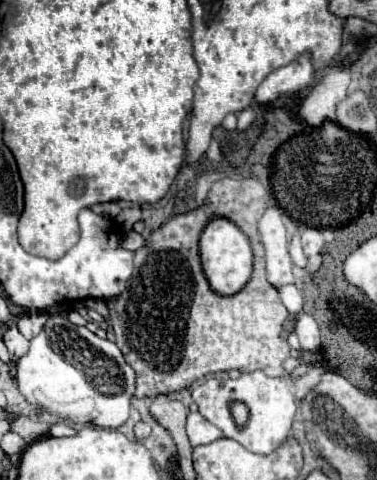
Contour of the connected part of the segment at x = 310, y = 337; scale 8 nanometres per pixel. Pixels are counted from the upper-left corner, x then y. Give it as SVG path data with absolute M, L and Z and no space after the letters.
M298 314L296 334L300 338L302 350L318 350L320 348L320 328L310 314Z

